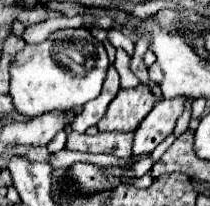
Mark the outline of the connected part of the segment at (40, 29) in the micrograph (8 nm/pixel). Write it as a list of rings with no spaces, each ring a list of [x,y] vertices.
[[[61,16],[61,18],[49,18],[49,20],[43,20],[39,24],[33,24],[33,26],[27,26],[25,34],[23,34],[23,40],[27,44],[41,44],[45,42],[51,34],[55,34],[57,30],[63,30],[63,28],[79,28],[83,26],[83,20],[79,16]]]

